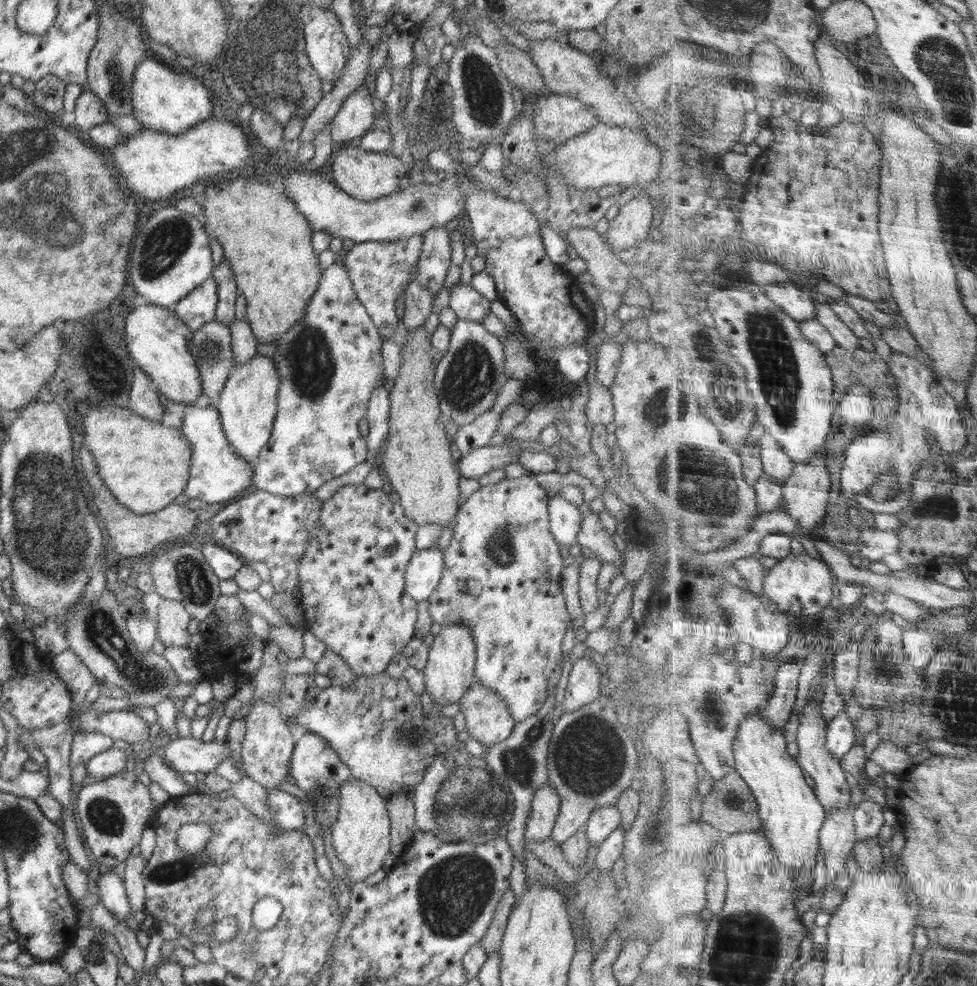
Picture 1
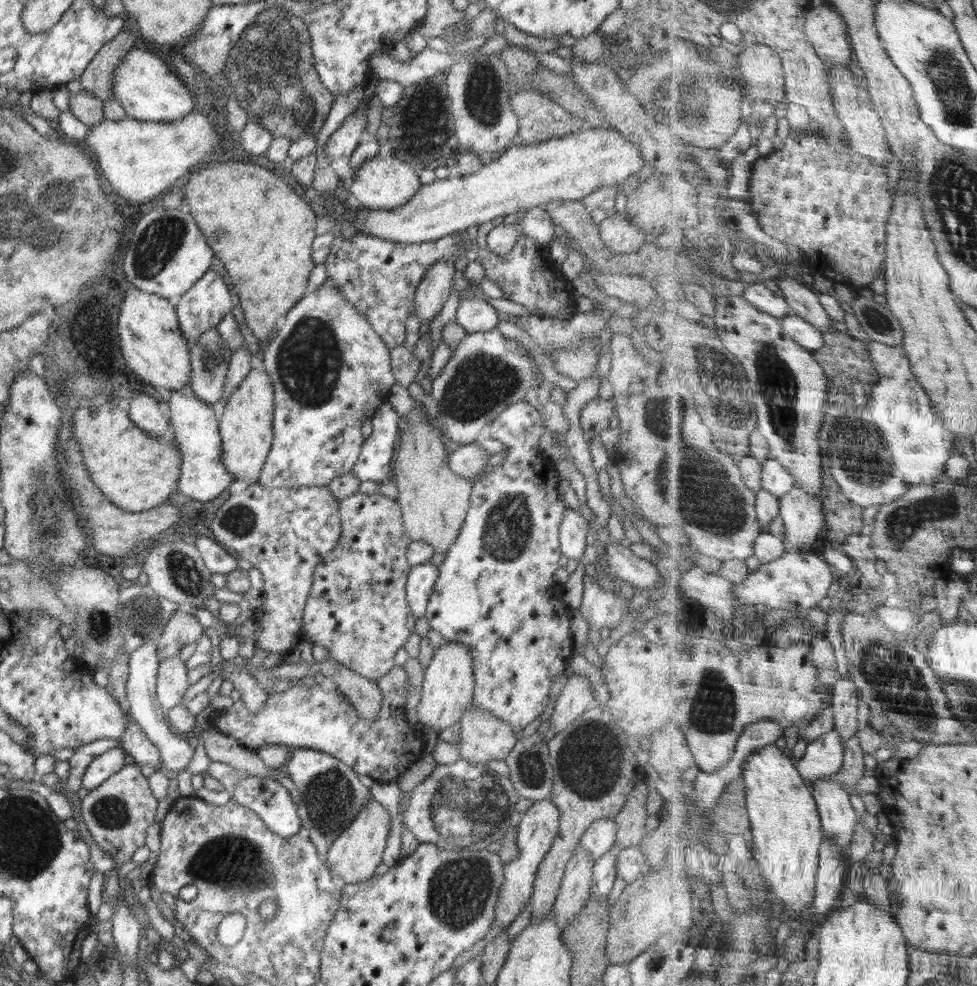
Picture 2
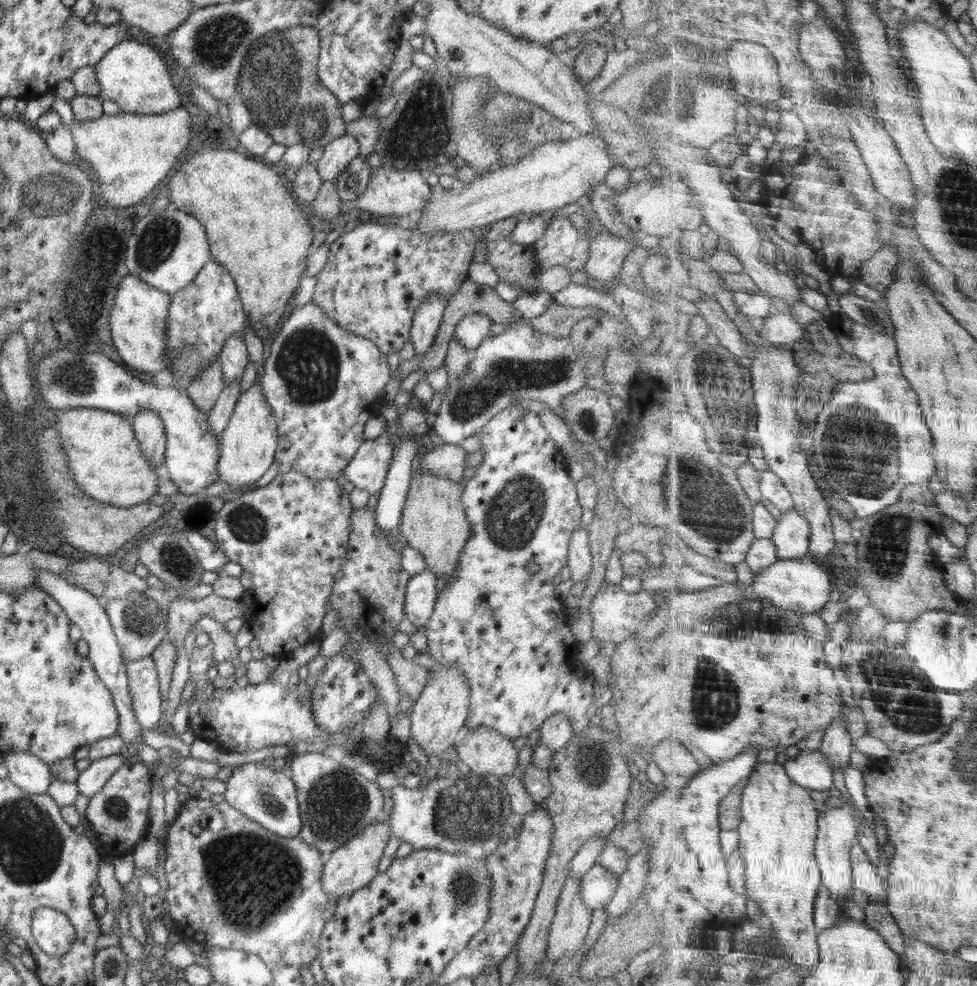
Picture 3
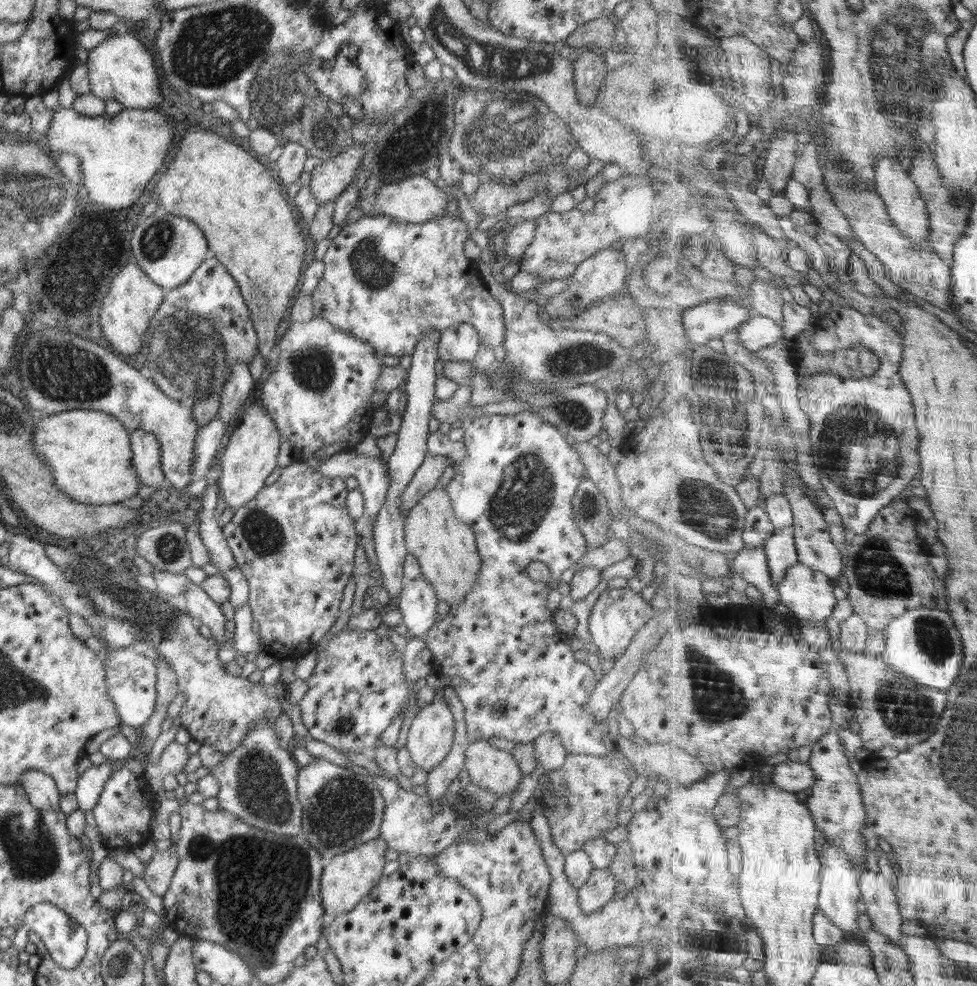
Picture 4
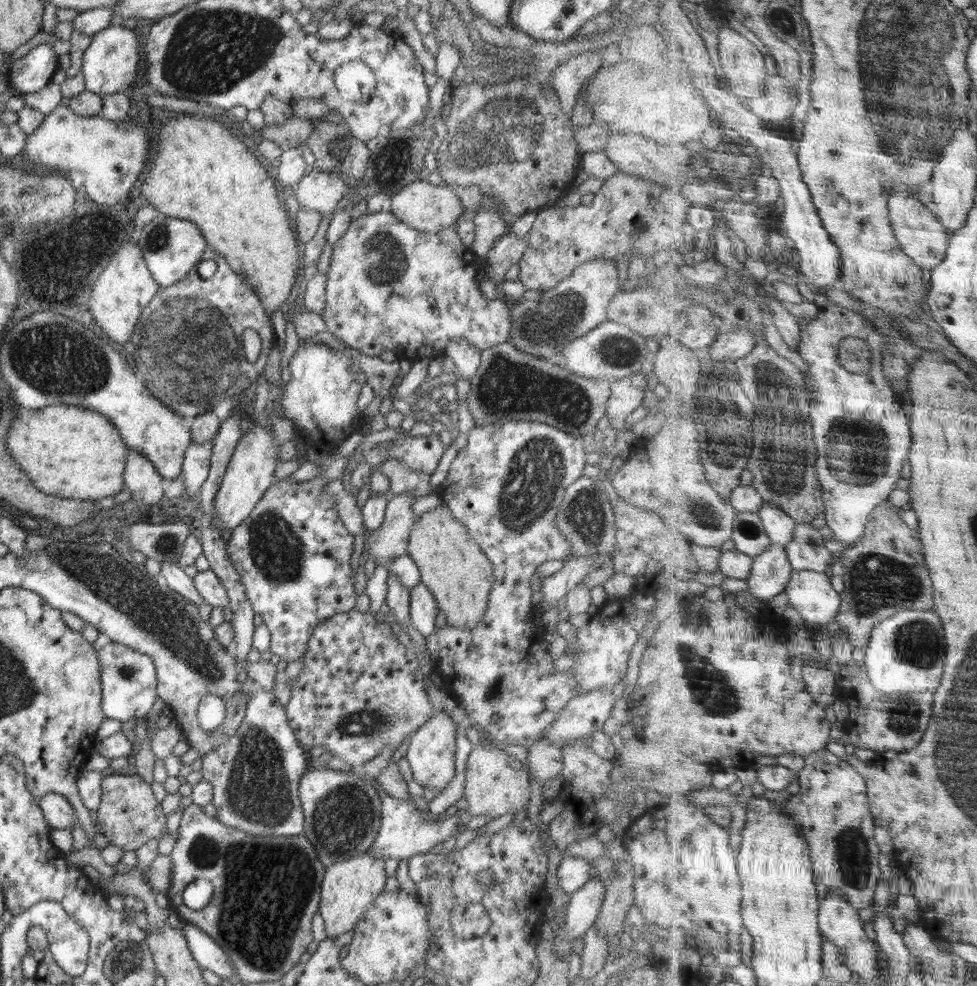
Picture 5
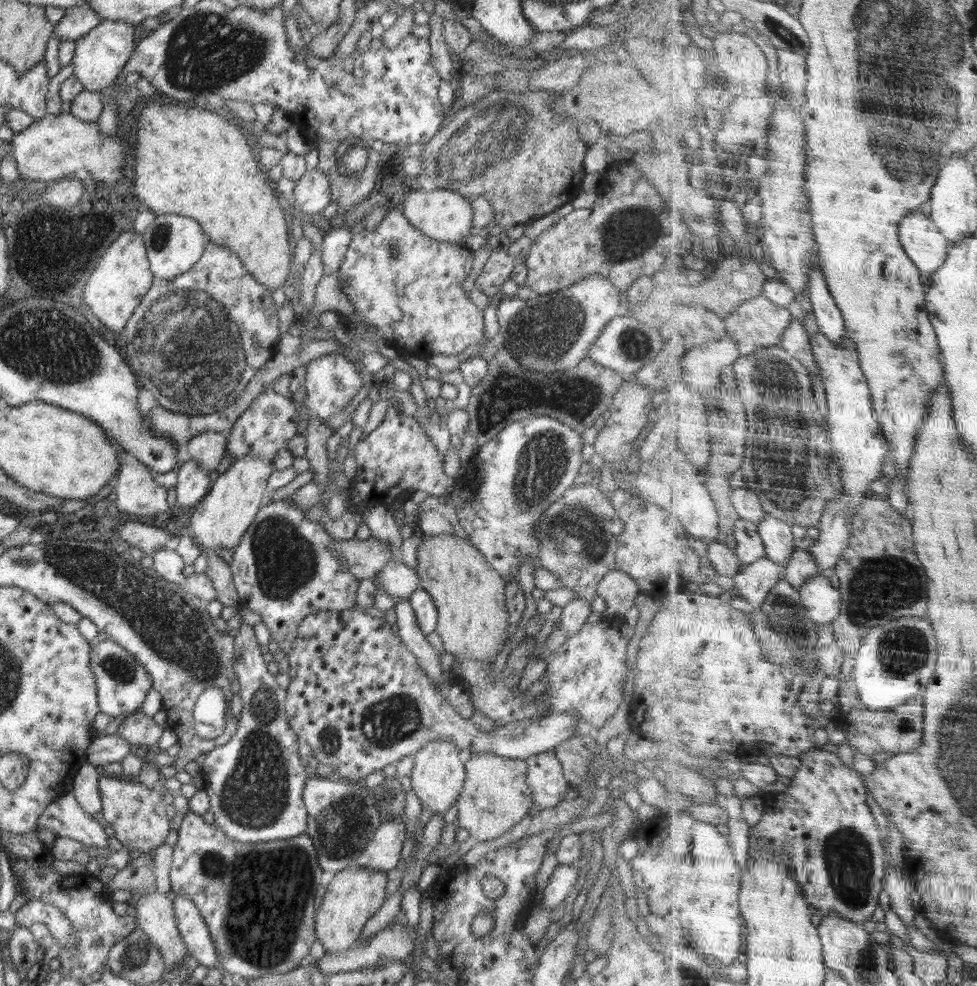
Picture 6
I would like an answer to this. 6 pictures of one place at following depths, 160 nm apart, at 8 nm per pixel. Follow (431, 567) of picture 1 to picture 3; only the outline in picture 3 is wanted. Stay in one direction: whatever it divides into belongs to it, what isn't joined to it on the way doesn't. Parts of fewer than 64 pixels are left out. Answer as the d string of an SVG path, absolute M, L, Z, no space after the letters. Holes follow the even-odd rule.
M428 570L412 575L407 582L405 592L404 616L416 628L423 631L425 624L433 613L437 576Z

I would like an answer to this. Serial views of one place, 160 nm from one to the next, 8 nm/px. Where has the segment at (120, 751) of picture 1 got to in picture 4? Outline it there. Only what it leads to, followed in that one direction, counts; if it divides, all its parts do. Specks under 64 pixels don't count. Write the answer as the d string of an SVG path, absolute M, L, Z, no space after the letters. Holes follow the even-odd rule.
M106 763L100 764L100 766L90 766L90 769L79 776L74 793L79 805L78 809L87 812L96 807L104 785L112 774L112 764Z

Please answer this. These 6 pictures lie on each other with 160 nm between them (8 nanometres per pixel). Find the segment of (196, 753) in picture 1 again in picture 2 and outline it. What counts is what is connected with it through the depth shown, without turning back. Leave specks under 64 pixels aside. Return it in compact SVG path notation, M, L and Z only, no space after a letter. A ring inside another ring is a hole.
M143 642L129 658L129 673L126 683L126 705L132 719L138 723L150 743L159 751L164 771L169 775L176 775L188 768L195 752L187 741L172 733L160 703L156 696L157 670L159 667L159 654L155 642Z

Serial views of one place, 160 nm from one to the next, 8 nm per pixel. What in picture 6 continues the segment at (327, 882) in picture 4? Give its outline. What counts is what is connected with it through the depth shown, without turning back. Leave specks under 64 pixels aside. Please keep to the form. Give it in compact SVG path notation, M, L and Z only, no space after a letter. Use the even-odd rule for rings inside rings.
M350 867L340 870L322 894L322 905L315 913L315 933L327 954L356 946L366 921L382 906L386 896L387 874L378 870Z

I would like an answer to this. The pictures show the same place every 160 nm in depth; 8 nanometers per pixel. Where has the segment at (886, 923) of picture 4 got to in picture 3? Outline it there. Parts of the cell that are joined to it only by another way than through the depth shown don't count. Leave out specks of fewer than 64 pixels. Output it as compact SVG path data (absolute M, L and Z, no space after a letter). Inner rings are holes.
M856 843L853 848L853 864L855 888L859 888L866 892L870 897L870 902L880 901L885 905L888 904L888 896L886 895L886 882L882 876L878 874L878 866L874 866L870 862L864 846Z

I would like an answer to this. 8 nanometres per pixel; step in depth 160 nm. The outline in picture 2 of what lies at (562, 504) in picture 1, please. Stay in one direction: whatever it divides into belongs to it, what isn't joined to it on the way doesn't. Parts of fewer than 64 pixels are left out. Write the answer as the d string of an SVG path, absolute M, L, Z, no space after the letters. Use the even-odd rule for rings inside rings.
M568 507L564 511L559 527L561 554L568 559L573 558L579 561L587 545L588 521L582 516L582 513Z

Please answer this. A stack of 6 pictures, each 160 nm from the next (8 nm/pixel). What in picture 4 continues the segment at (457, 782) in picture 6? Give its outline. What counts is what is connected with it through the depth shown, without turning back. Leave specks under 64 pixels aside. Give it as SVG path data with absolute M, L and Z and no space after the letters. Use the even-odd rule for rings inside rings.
M438 696L421 708L408 732L408 750L412 762L427 774L446 760L455 738L455 721L444 697Z

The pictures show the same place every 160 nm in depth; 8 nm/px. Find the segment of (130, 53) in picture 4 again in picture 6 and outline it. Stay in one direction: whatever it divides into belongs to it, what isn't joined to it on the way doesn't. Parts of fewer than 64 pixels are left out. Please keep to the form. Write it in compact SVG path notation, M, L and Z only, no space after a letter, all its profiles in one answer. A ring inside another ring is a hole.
M102 19L96 28L75 42L75 53L71 62L74 65L73 75L86 90L101 93L115 83L133 53L136 36L134 31L135 26L124 21Z

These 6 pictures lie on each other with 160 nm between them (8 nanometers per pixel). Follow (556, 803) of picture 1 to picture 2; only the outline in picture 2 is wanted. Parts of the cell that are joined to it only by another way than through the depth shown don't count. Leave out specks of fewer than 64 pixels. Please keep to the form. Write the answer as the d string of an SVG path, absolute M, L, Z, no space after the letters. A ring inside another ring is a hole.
M550 799L534 801L532 807L524 812L523 816L515 817L514 826L519 830L515 845L519 848L518 858L508 864L504 864L504 883L500 887L498 902L496 903L495 919L491 929L486 936L479 940L470 950L467 950L456 959L451 969L458 970L462 965L469 962L470 959L478 958L479 954L485 949L485 946L499 935L516 918L516 915L522 910L522 907L530 901L533 893L533 883L536 880L538 867L544 860L547 852L552 846L553 840L559 833L559 812Z

